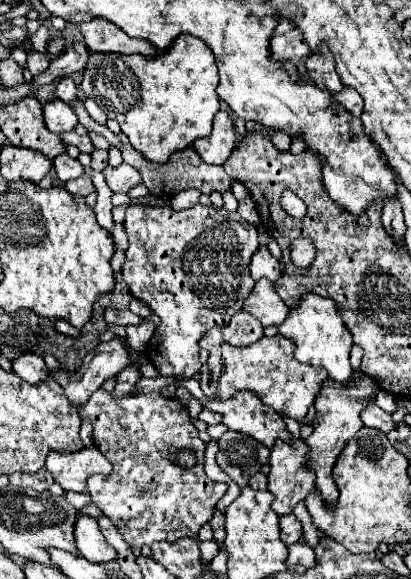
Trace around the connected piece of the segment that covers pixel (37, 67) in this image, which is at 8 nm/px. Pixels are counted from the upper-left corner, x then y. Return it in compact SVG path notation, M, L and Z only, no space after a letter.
M29 50L29 60L27 60L27 68L33 76L39 76L41 72L45 72L49 68L49 58L45 54L39 54L35 50Z

